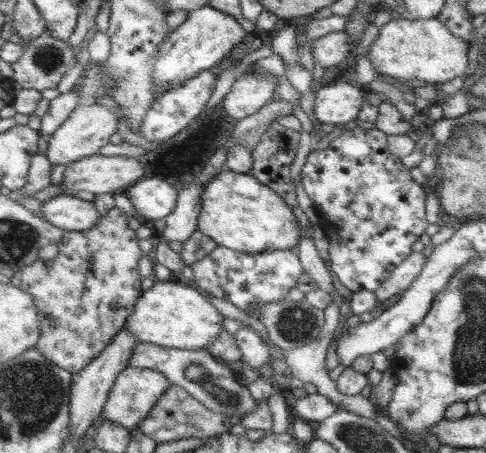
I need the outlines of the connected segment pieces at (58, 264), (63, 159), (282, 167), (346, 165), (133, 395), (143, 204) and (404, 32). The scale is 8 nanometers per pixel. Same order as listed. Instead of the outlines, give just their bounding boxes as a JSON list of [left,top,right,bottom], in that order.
[[10,207,144,375],[46,104,117,166],[250,121,300,208],[301,125,429,293],[101,364,170,432],[123,178,178,219],[368,18,469,83]]

